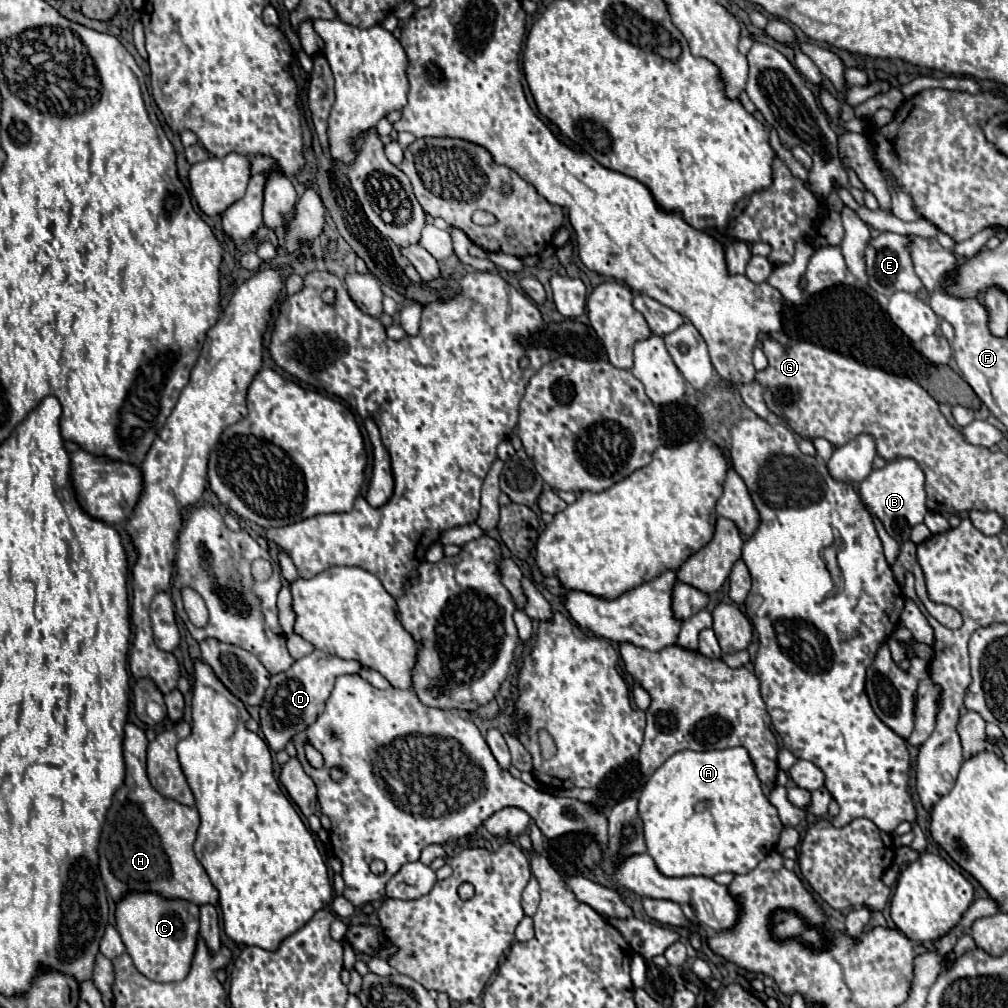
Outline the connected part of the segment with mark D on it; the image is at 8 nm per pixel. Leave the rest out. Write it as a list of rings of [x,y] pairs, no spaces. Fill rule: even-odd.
[[[314,650],[312,654],[296,660],[290,670],[274,674],[272,684],[266,690],[264,704],[260,704],[260,730],[272,752],[284,750],[284,746],[302,730],[306,730],[318,714],[324,710],[324,704],[332,692],[334,680],[342,674],[358,674],[360,664],[354,660],[342,660],[338,656]]]

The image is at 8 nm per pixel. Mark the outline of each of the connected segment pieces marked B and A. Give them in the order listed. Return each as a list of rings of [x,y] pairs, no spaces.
[[[898,458],[894,462],[888,462],[880,470],[872,470],[872,474],[860,482],[858,496],[862,506],[876,516],[886,532],[898,542],[906,542],[910,538],[910,530],[920,524],[926,516],[926,492],[924,492],[924,472],[920,466],[910,458]]]
[[[742,746],[710,752],[682,750],[672,754],[646,782],[638,810],[644,822],[648,854],[666,876],[714,876],[718,872],[746,874],[774,850],[784,828],[776,808],[762,792],[750,754]]]

